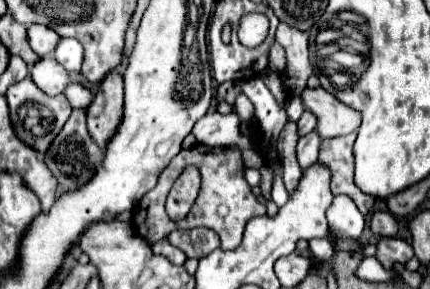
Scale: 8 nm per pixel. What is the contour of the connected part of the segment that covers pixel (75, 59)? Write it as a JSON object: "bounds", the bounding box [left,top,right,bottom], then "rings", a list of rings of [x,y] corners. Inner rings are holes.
{"bounds":[54,39,84,73],"rings":[[[60,39],[54,51],[54,59],[68,71],[68,73],[78,73],[82,67],[84,59],[84,49],[78,39]]]}

